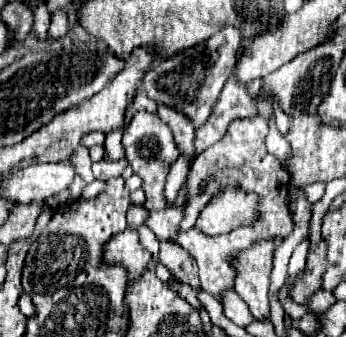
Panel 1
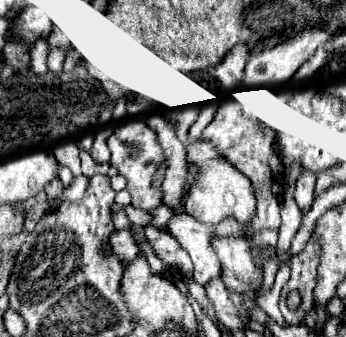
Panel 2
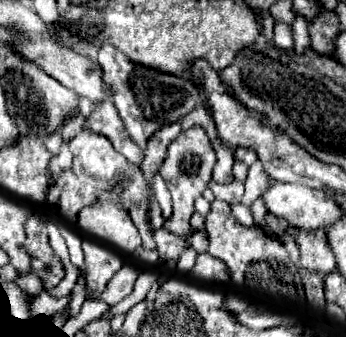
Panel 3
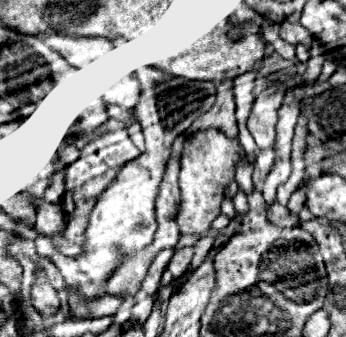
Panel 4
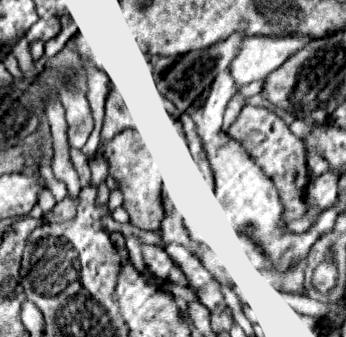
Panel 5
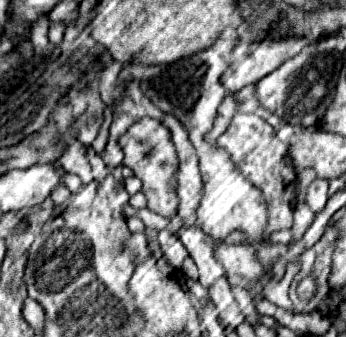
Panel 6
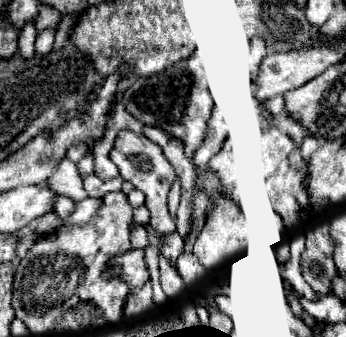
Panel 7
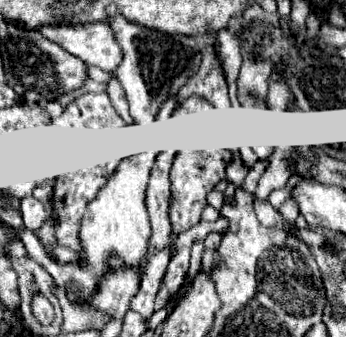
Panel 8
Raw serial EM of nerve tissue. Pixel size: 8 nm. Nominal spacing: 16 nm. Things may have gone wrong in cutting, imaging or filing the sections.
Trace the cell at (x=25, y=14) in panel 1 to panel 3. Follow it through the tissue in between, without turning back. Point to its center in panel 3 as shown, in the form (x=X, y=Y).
(x=323, y=29)

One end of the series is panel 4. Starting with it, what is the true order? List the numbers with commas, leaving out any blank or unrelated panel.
4, 5, 8, 6, 2, 7, 3, 1

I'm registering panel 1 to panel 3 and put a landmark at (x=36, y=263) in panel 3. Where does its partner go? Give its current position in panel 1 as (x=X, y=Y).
(x=317, y=282)

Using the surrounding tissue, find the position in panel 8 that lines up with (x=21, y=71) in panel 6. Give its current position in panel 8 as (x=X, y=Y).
(x=319, y=45)

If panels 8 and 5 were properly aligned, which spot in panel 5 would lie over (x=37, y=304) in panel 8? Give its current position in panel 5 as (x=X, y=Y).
(x=329, y=271)

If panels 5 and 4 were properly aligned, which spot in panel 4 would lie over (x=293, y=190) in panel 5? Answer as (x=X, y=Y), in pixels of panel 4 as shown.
(x=76, y=215)

